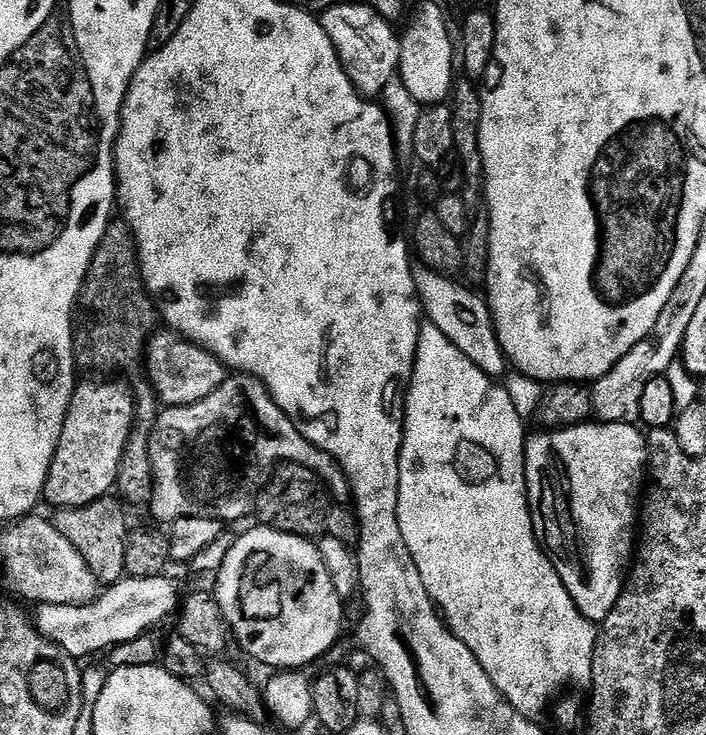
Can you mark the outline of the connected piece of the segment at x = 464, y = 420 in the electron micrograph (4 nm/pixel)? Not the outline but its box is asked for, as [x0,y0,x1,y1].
[398,347,598,700]

